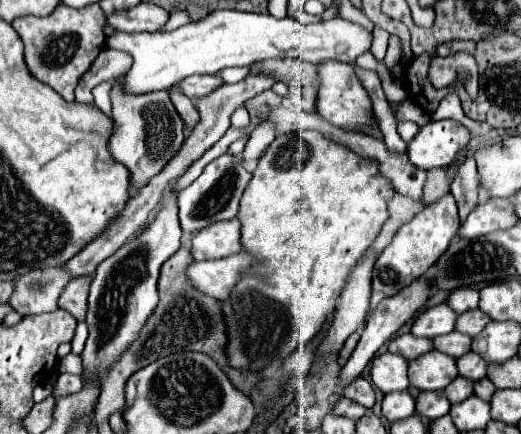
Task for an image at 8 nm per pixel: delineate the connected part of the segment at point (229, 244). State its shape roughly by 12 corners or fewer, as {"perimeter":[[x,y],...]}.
{"perimeter":[[239,219],[201,229],[191,243],[195,261],[241,251]]}

